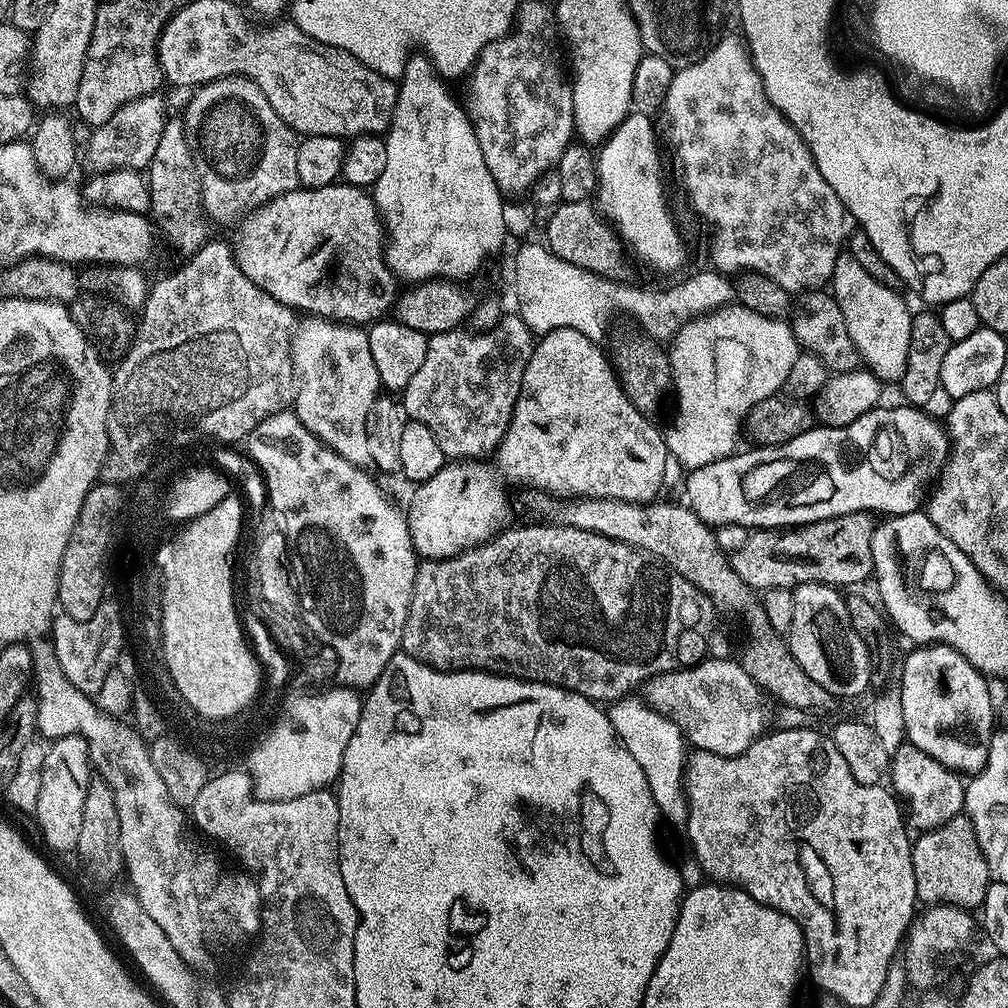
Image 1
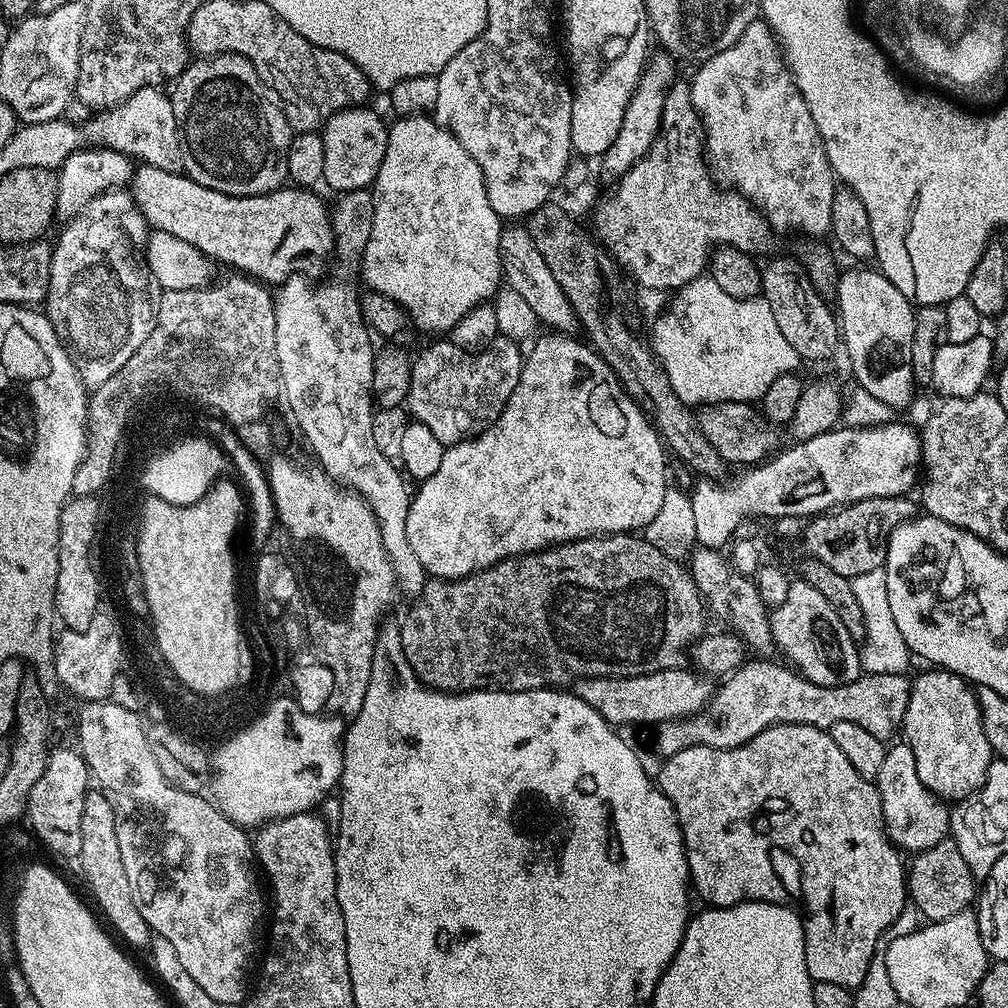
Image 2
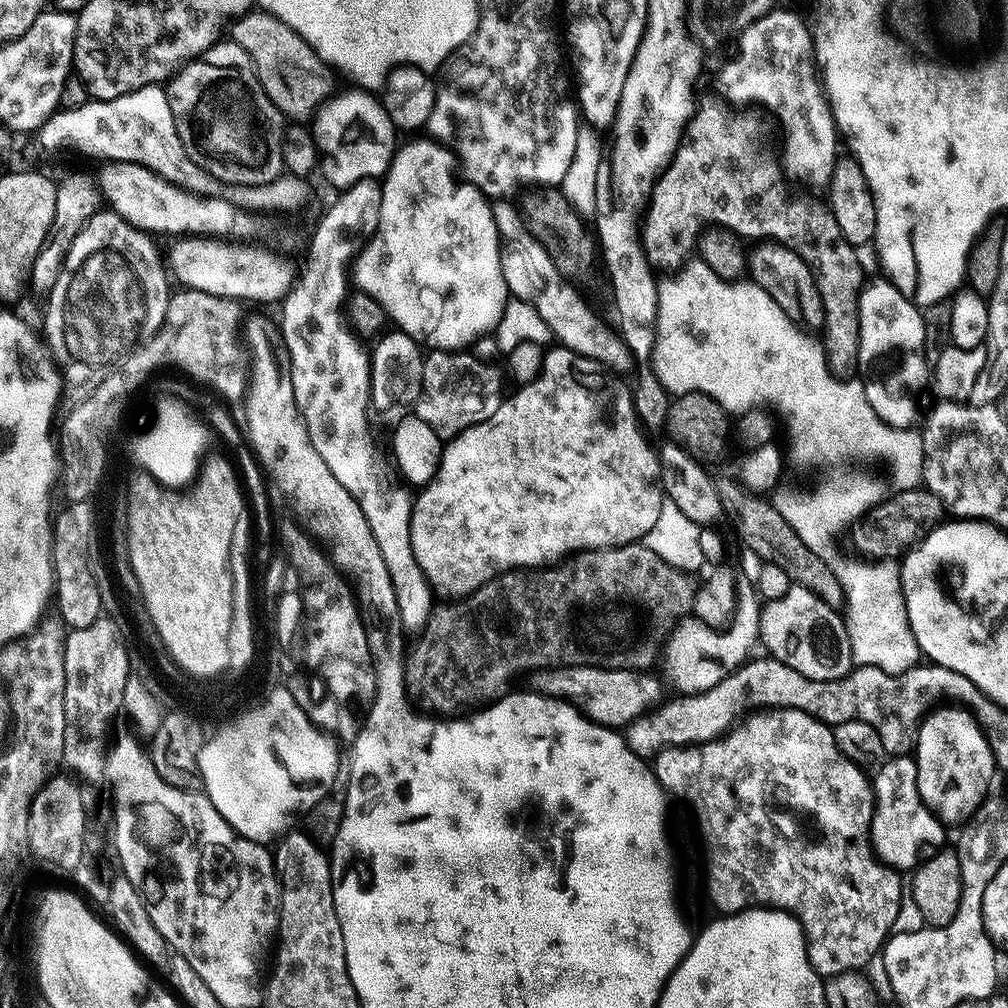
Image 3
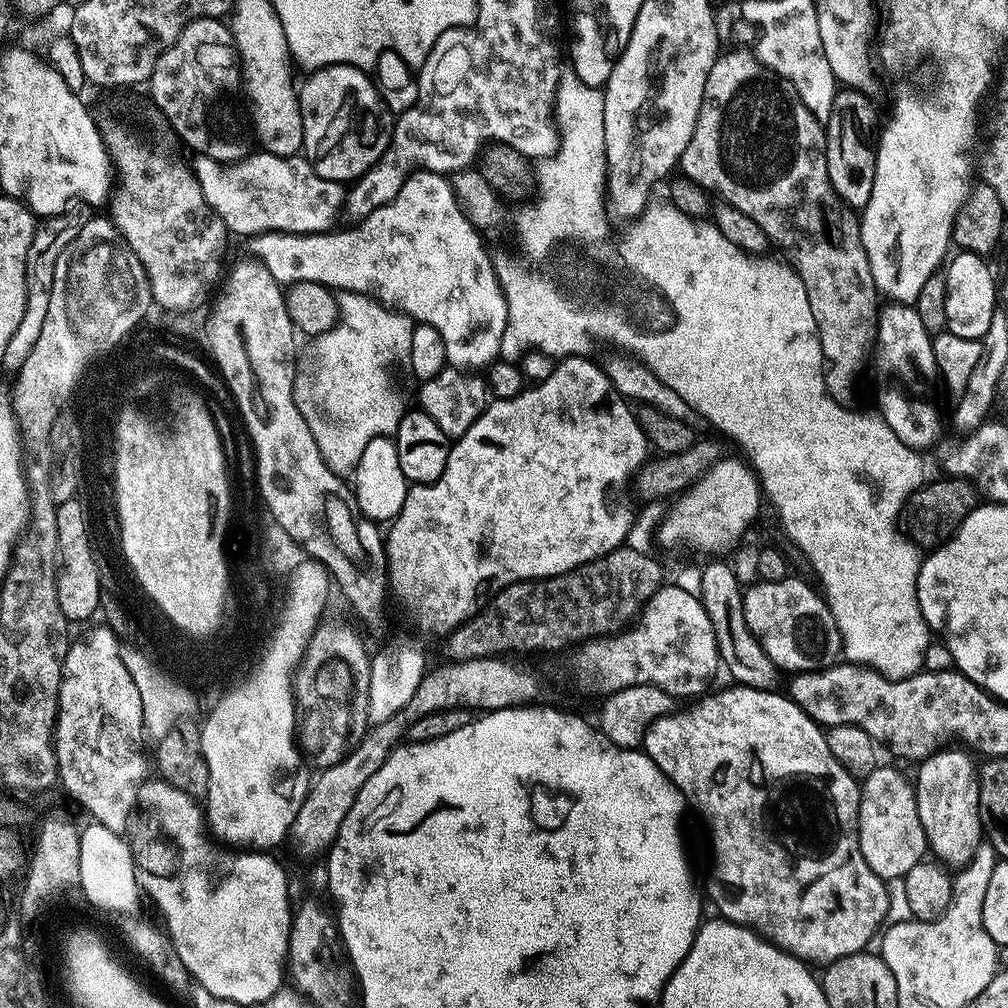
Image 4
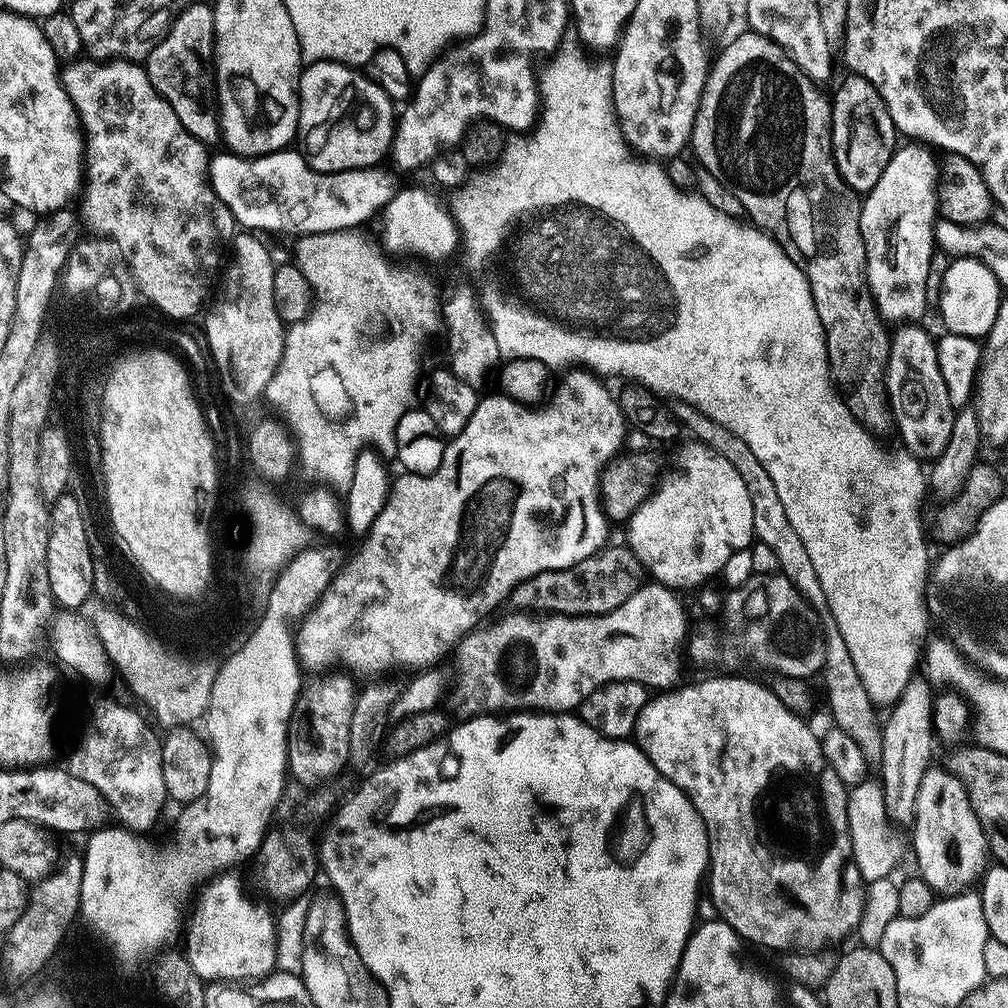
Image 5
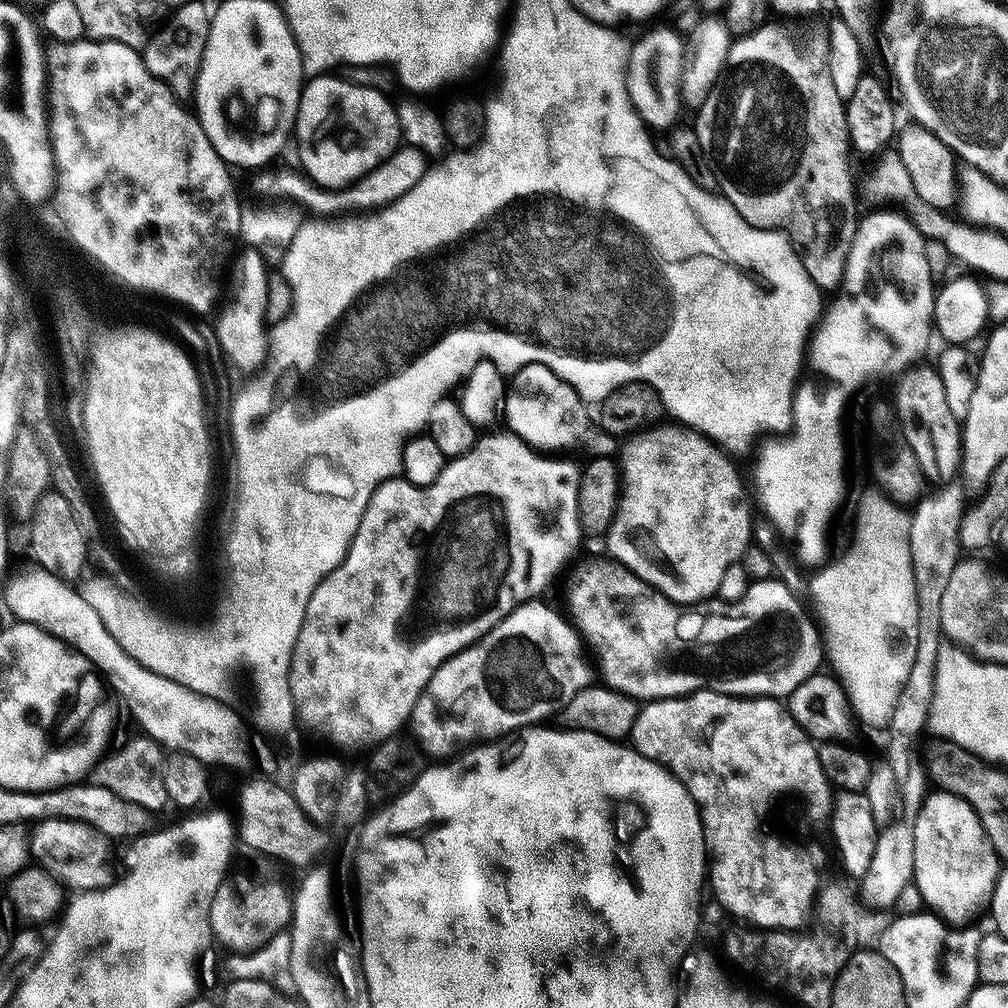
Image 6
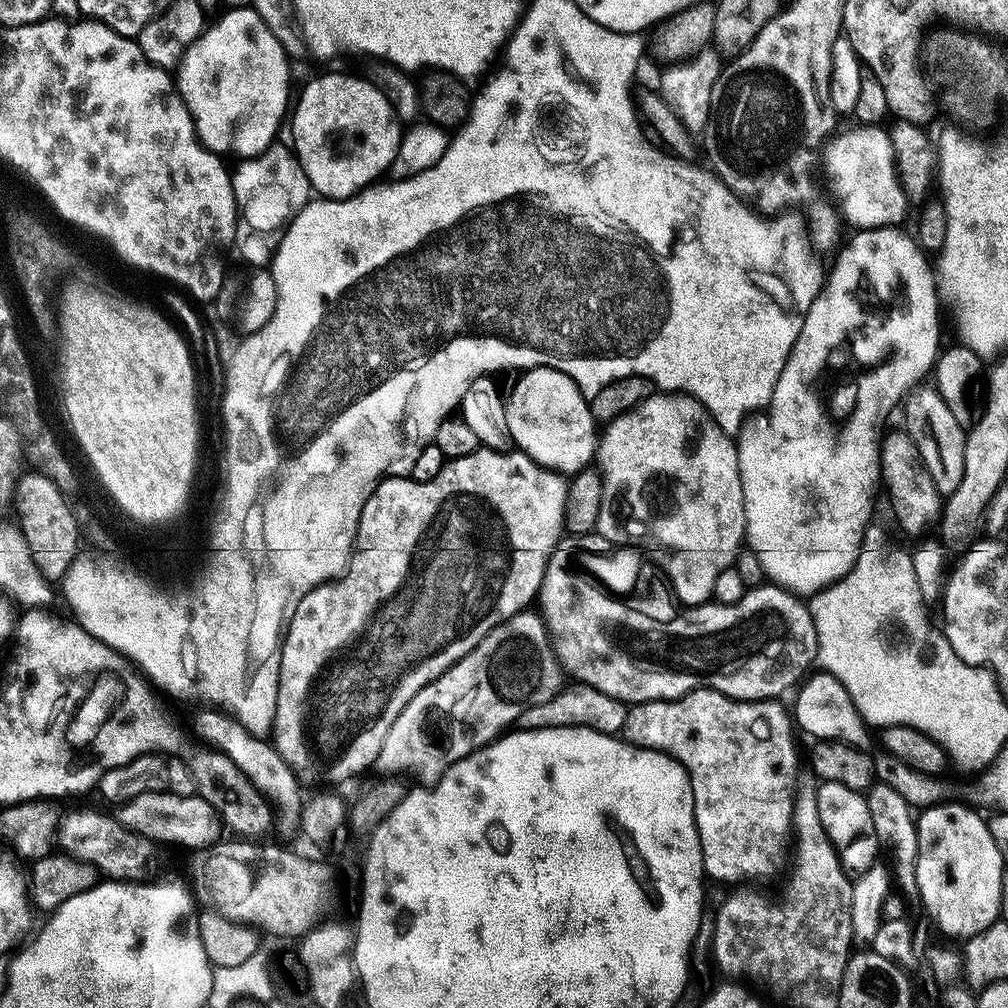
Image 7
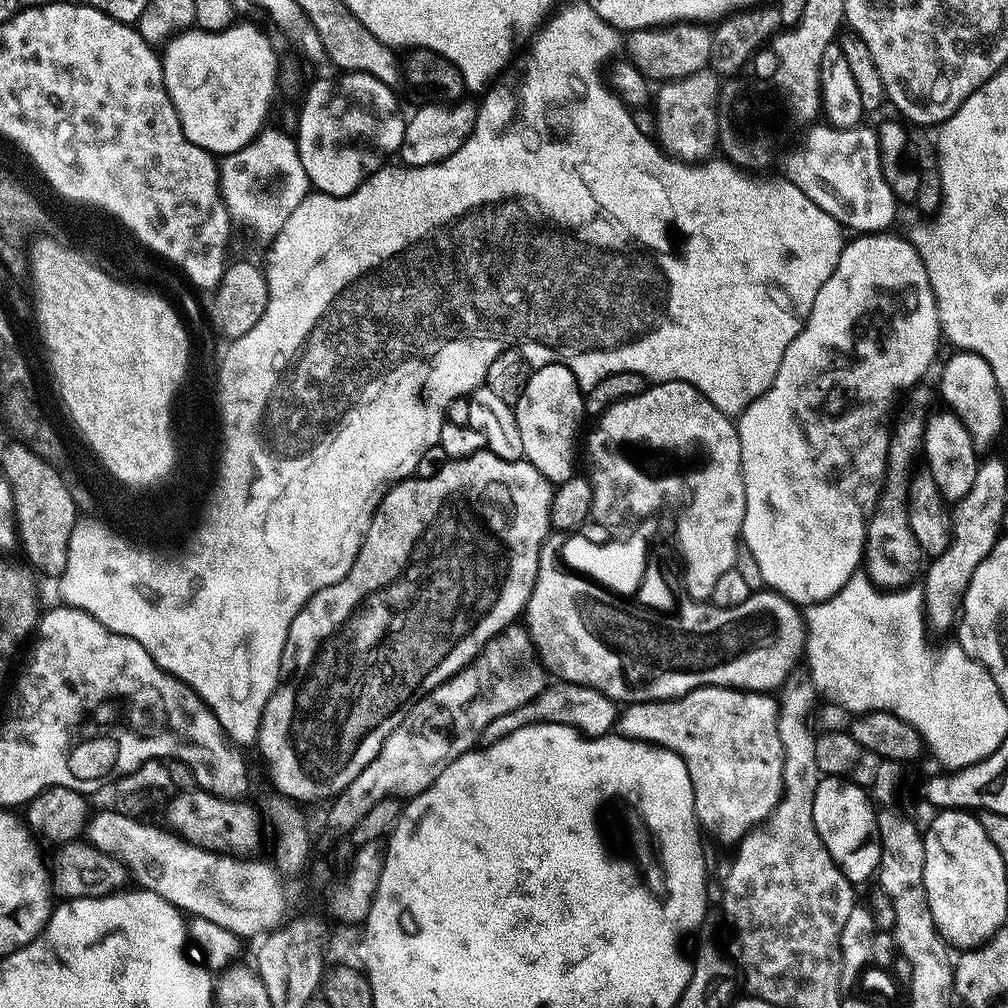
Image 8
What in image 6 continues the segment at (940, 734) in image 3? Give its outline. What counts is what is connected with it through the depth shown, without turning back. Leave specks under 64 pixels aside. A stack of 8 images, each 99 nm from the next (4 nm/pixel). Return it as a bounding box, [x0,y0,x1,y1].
[914,790,1002,926]

